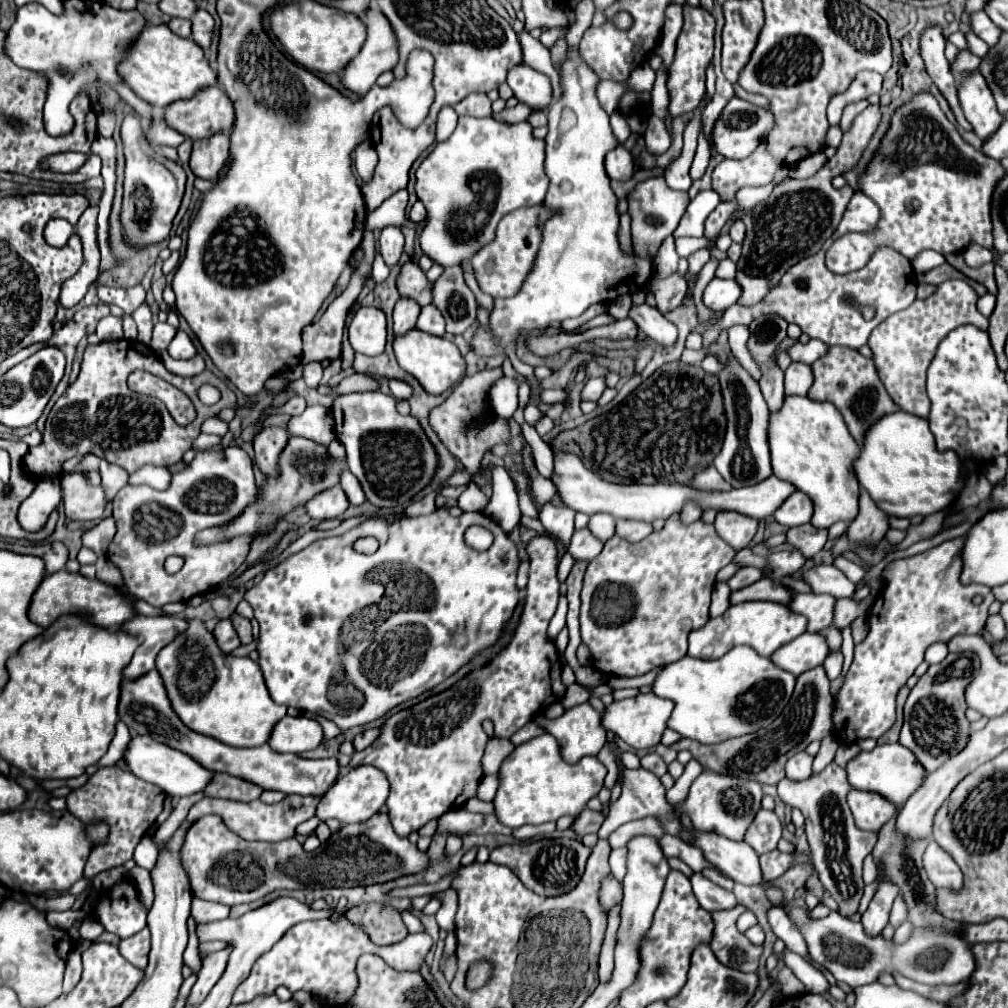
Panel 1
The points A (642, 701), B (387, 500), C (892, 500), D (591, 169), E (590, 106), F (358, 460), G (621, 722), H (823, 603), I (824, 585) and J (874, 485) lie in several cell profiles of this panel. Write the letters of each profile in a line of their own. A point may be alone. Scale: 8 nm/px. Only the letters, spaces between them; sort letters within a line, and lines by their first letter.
A G
B F
C J
D E
H
I

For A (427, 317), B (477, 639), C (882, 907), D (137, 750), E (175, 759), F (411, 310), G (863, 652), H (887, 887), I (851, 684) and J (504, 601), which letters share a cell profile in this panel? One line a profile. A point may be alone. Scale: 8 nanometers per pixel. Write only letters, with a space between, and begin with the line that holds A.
A
B J
C H
D E
F
G I

